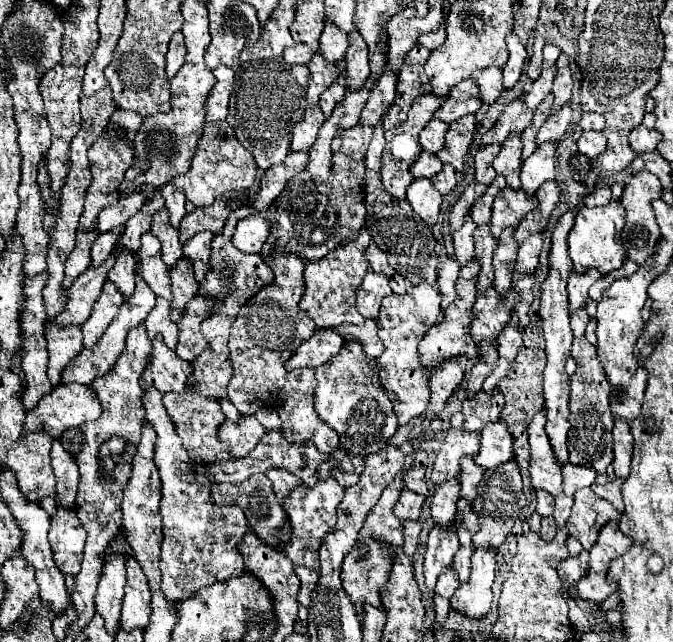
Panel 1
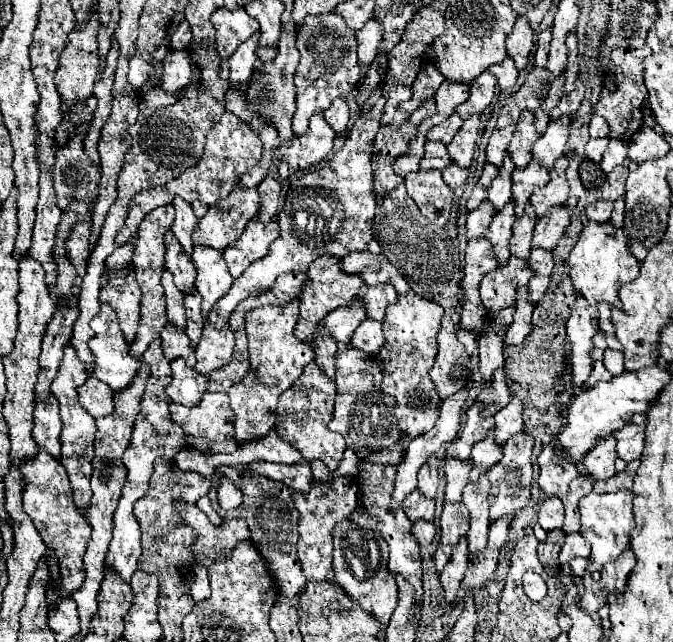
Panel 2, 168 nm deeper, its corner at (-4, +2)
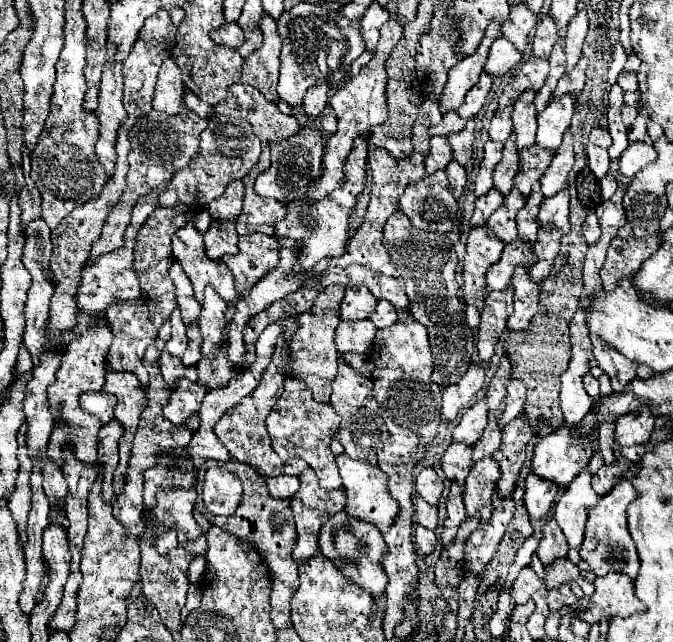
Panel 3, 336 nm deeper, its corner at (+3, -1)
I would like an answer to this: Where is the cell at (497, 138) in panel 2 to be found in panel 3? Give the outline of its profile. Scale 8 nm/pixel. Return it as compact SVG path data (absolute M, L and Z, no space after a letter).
M504 108L504 110L498 110L492 118L492 124L490 124L490 140L494 142L500 142L500 144L506 144L506 138L512 134L512 108Z

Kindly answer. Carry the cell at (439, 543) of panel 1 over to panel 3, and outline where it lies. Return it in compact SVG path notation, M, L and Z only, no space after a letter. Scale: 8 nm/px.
M452 484L452 490L448 494L448 500L446 500L446 518L444 518L444 524L442 524L442 546L450 546L450 542L454 540L456 536L456 530L460 528L460 524L466 520L466 512L464 512L463 503L464 486L456 486Z

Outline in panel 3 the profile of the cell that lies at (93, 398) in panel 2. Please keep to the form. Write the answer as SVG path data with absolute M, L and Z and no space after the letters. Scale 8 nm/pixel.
M86 392L80 398L80 406L82 410L86 410L88 414L96 416L98 420L102 420L104 424L112 420L112 412L116 406L116 396L106 394L106 392Z

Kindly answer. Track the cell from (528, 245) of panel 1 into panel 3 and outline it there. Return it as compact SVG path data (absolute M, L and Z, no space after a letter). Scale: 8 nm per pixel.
M568 190L544 198L540 212L538 212L538 224L540 226L556 226L564 234L570 232L570 220L568 220Z

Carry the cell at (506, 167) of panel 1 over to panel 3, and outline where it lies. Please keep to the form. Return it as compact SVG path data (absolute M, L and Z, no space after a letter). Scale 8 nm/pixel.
M528 90L514 104L512 122L514 122L514 134L516 134L518 150L534 144L534 136L536 136L536 112L534 112L534 102L532 100L534 100L534 92Z

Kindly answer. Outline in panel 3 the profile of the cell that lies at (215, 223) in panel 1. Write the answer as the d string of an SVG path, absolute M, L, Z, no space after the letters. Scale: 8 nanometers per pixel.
M212 220L210 228L202 236L204 236L206 254L214 260L238 252L238 246L236 246L238 244L236 220L232 220L232 222L214 222Z

